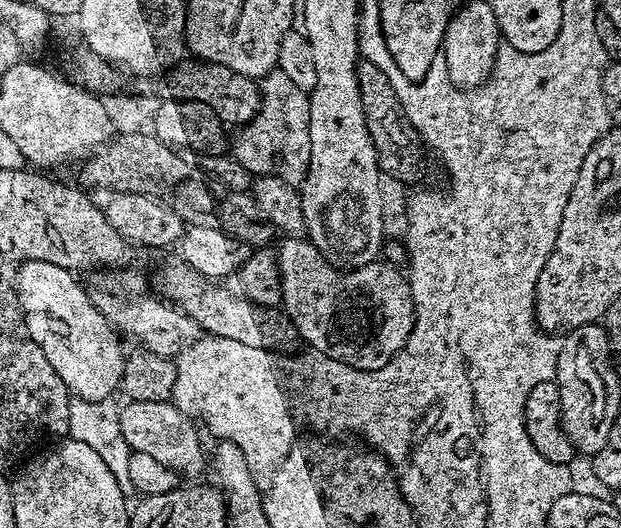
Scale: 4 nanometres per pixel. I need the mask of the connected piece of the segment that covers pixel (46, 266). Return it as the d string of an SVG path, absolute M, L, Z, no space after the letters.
M23 260L17 268L16 291L22 314L26 318L26 329L30 337L38 343L40 350L44 350L48 362L52 362L52 370L56 370L64 386L69 388L77 399L109 401L110 395L114 390L116 392L122 383L124 349L122 350L123 341L118 333L106 321L104 314L96 310L91 295L88 292L86 294L85 290L78 285L78 280L74 277L77 275L71 269L39 260Z

